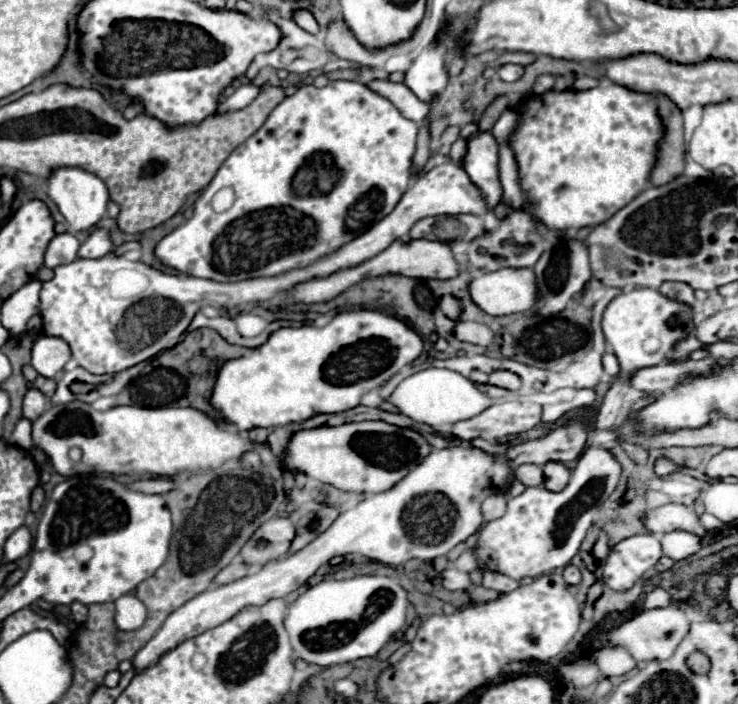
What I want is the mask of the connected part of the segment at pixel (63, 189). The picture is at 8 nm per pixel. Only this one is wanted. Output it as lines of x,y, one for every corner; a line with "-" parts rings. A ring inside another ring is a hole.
67,166
53,168
45,184
47,184
49,198
57,204
59,212
69,222
71,232
79,232
79,230
87,230
95,226
101,220
101,216
107,212
109,192
107,192
105,182
83,168
67,168

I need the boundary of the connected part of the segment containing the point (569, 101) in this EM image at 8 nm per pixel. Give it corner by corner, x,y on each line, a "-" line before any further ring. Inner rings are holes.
621,84
591,90
549,90
519,106
519,124
509,138
519,168
519,184
525,194
525,210
553,230
599,226
625,208
649,184
649,172
657,162
657,148
665,136
655,96

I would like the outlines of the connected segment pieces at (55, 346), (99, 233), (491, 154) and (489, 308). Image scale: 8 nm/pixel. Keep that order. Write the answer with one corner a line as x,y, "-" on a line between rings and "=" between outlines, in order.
39,336
31,348
31,366
45,378
55,378
71,358
69,346
61,338
=
97,228
89,234
89,238
79,248
79,258
101,258
113,250
113,242
109,230
=
479,130
467,140
467,154
461,160
461,166
467,172
467,176
471,178
471,182
483,194
487,208
493,210
499,204
499,200
501,200
501,186
499,186
499,178
497,178
497,142
495,142
491,132
=
501,268
499,272
489,272
479,278
473,278
469,282
469,296
483,312
487,312
491,316
509,316
509,314
517,314
517,312
527,312
537,302
535,274
531,268
521,268
521,270

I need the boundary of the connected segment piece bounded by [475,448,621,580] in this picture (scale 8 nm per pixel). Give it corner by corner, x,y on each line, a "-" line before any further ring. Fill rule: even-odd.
589,448
577,460
571,480
561,492
549,492
543,486
535,486
527,488
521,496
511,498
507,502
507,512
479,530
479,540
475,544
479,568
501,572
513,580
525,576
537,578
565,568
577,554
587,530
593,526
599,506
615,490
619,476
621,466
611,452

